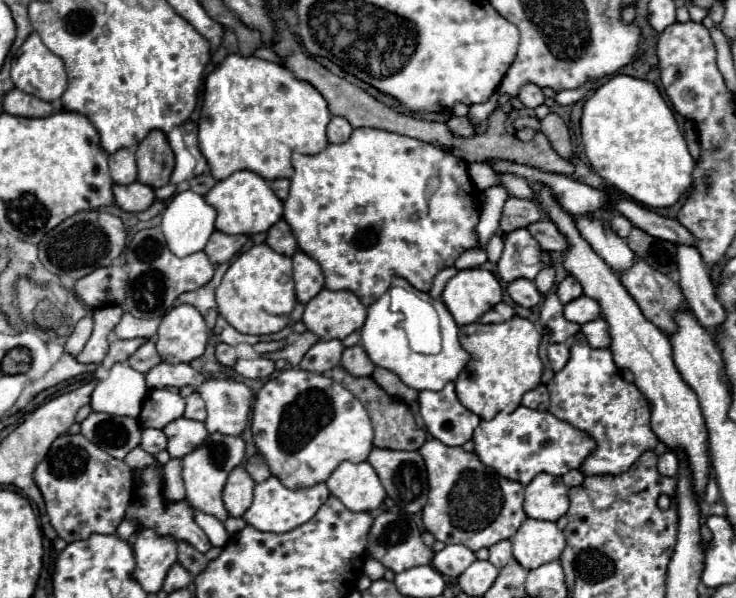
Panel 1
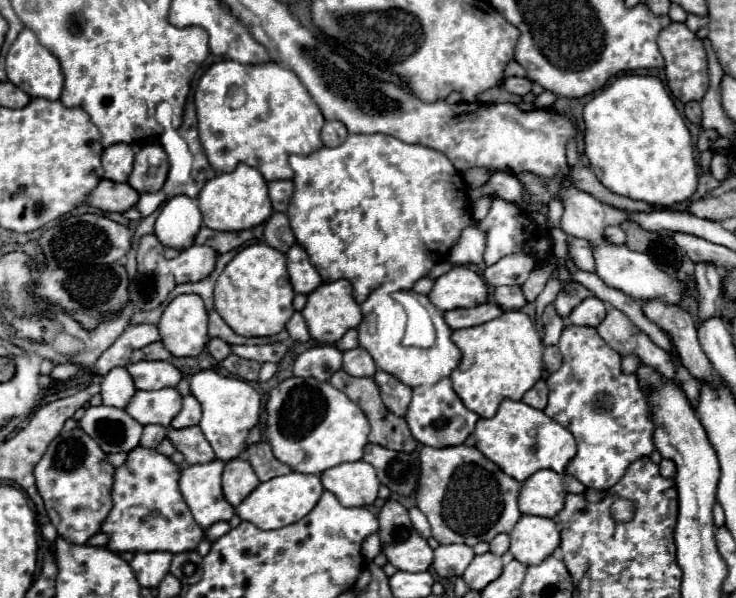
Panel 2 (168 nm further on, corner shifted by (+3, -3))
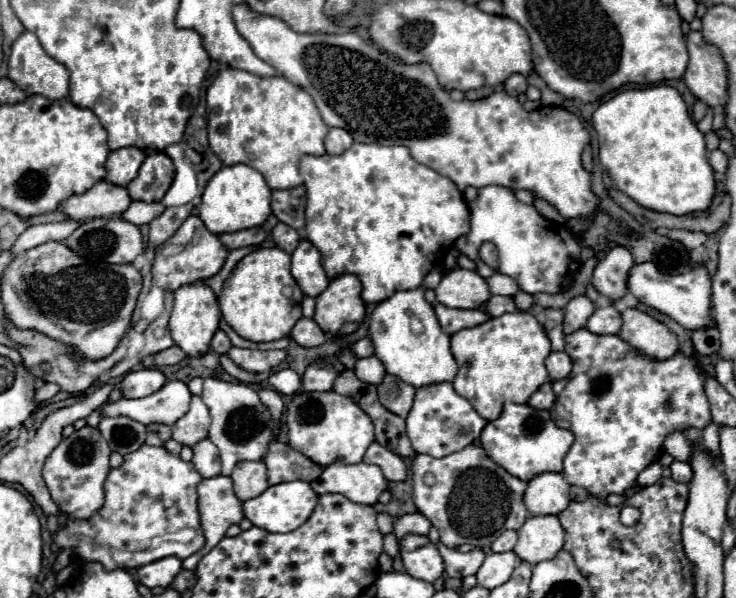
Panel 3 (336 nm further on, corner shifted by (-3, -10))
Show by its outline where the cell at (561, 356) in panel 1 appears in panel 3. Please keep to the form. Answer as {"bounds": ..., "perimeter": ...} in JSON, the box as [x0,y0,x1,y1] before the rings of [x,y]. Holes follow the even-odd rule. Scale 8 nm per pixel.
{"bounds":[546,352,572,382],"perimeter":[[[552,352],[548,358],[546,358],[546,368],[548,368],[548,374],[550,374],[550,380],[556,382],[556,380],[562,380],[570,374],[572,370],[572,362],[570,362],[570,356],[566,352]]]}

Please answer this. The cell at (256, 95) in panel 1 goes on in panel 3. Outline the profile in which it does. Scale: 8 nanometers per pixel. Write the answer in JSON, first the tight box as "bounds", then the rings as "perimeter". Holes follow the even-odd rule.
{"bounds":[206,68,328,190],"perimeter":[[[226,68],[206,92],[208,142],[224,166],[246,164],[256,168],[272,190],[302,184],[298,162],[304,154],[322,156],[328,126],[324,124],[312,96],[284,76],[262,78],[246,70]]]}

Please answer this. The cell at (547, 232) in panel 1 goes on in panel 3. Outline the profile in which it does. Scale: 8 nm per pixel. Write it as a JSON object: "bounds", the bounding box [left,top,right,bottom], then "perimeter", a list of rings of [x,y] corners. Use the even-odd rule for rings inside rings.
{"bounds":[592,246,634,302],"perimeter":[[[612,246],[598,260],[592,274],[592,286],[600,294],[608,296],[608,300],[616,302],[626,294],[626,276],[632,266],[634,266],[634,260],[628,248]]]}

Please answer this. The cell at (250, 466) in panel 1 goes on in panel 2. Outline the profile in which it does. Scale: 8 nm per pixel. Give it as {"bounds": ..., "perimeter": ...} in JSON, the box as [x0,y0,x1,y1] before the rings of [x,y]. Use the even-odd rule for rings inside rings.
{"bounds":[242,441,292,481],"perimeter":[[[266,441],[262,443],[254,443],[248,447],[248,451],[242,455],[244,459],[248,459],[258,475],[260,481],[268,481],[272,477],[278,477],[278,475],[286,475],[292,471],[290,465],[286,463],[280,463],[274,455],[272,455],[272,449]]]}

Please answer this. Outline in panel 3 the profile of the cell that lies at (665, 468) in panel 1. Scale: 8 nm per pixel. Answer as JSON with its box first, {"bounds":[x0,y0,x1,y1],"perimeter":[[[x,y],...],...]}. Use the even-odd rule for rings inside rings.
{"bounds":[670,460,692,482],"perimeter":[[[674,460],[670,464],[670,470],[672,470],[672,478],[676,482],[690,482],[692,478],[692,468],[688,462],[680,462],[680,460]]]}

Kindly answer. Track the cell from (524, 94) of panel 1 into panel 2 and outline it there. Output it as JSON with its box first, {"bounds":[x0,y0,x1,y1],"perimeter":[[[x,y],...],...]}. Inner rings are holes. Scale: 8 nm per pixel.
{"bounds":[502,77,532,97],"perimeter":[[[508,77],[508,79],[504,79],[502,87],[504,87],[506,91],[510,91],[510,93],[522,97],[522,95],[530,93],[532,81],[530,81],[530,79],[522,79],[522,77]]]}

